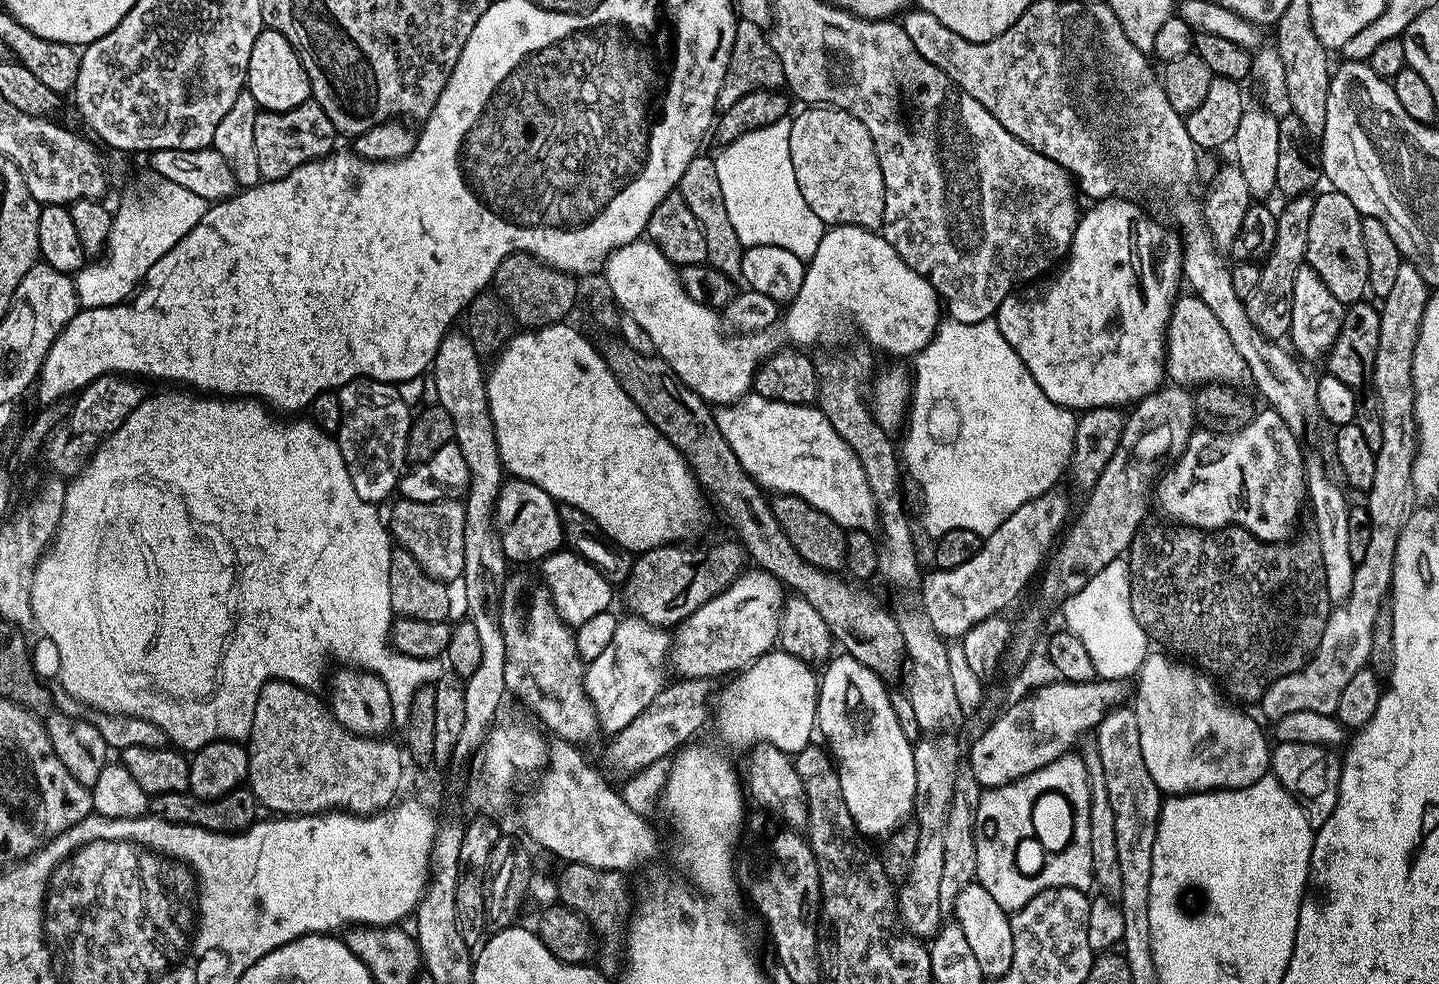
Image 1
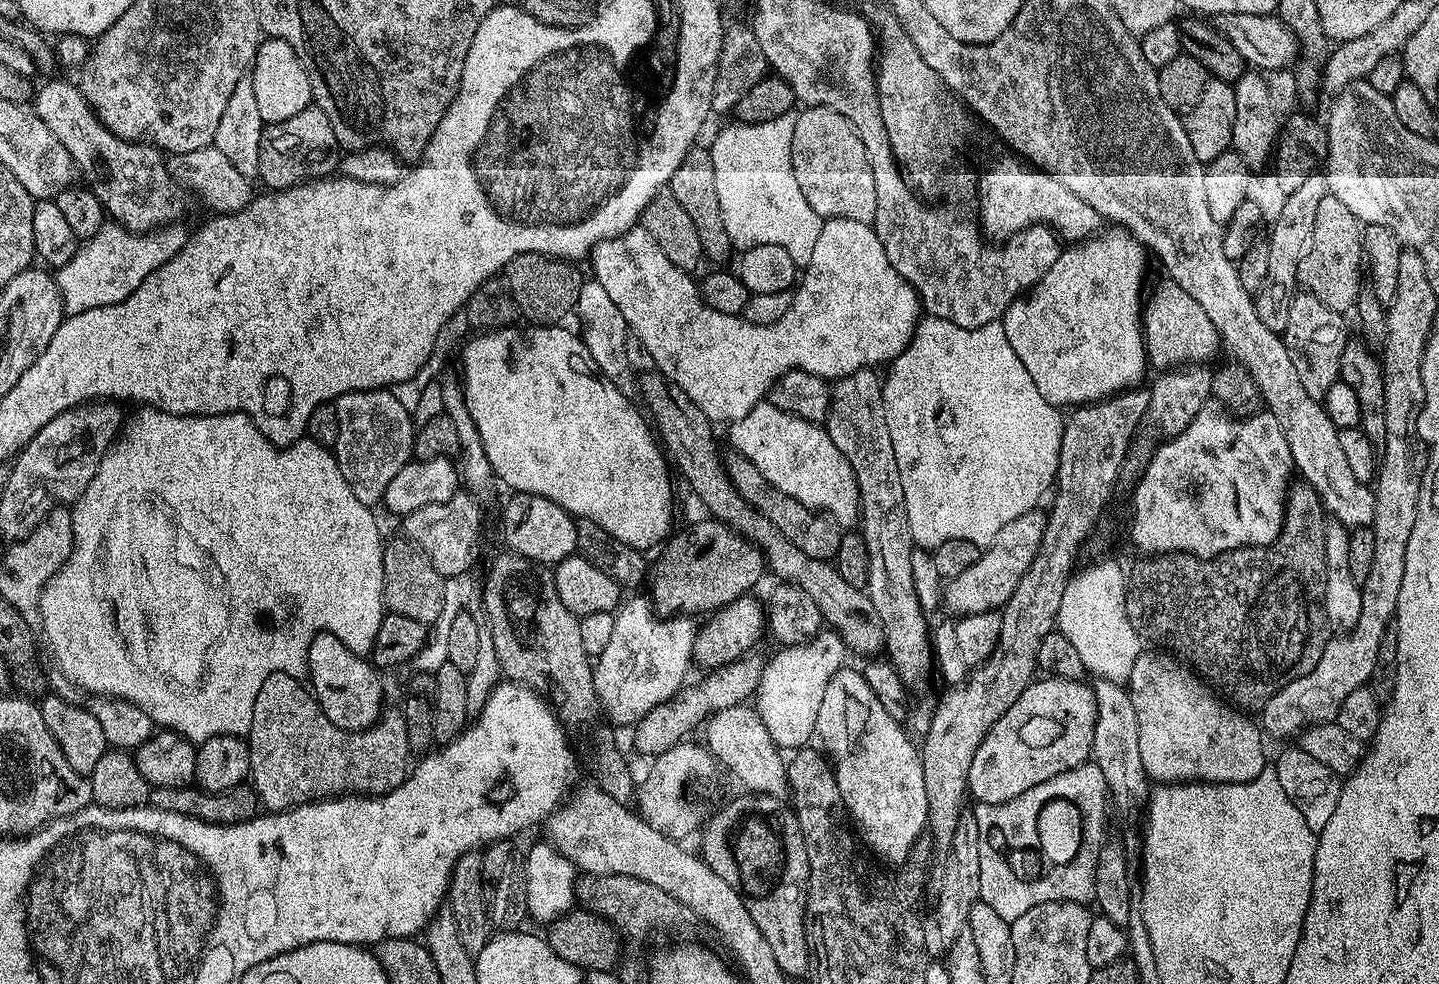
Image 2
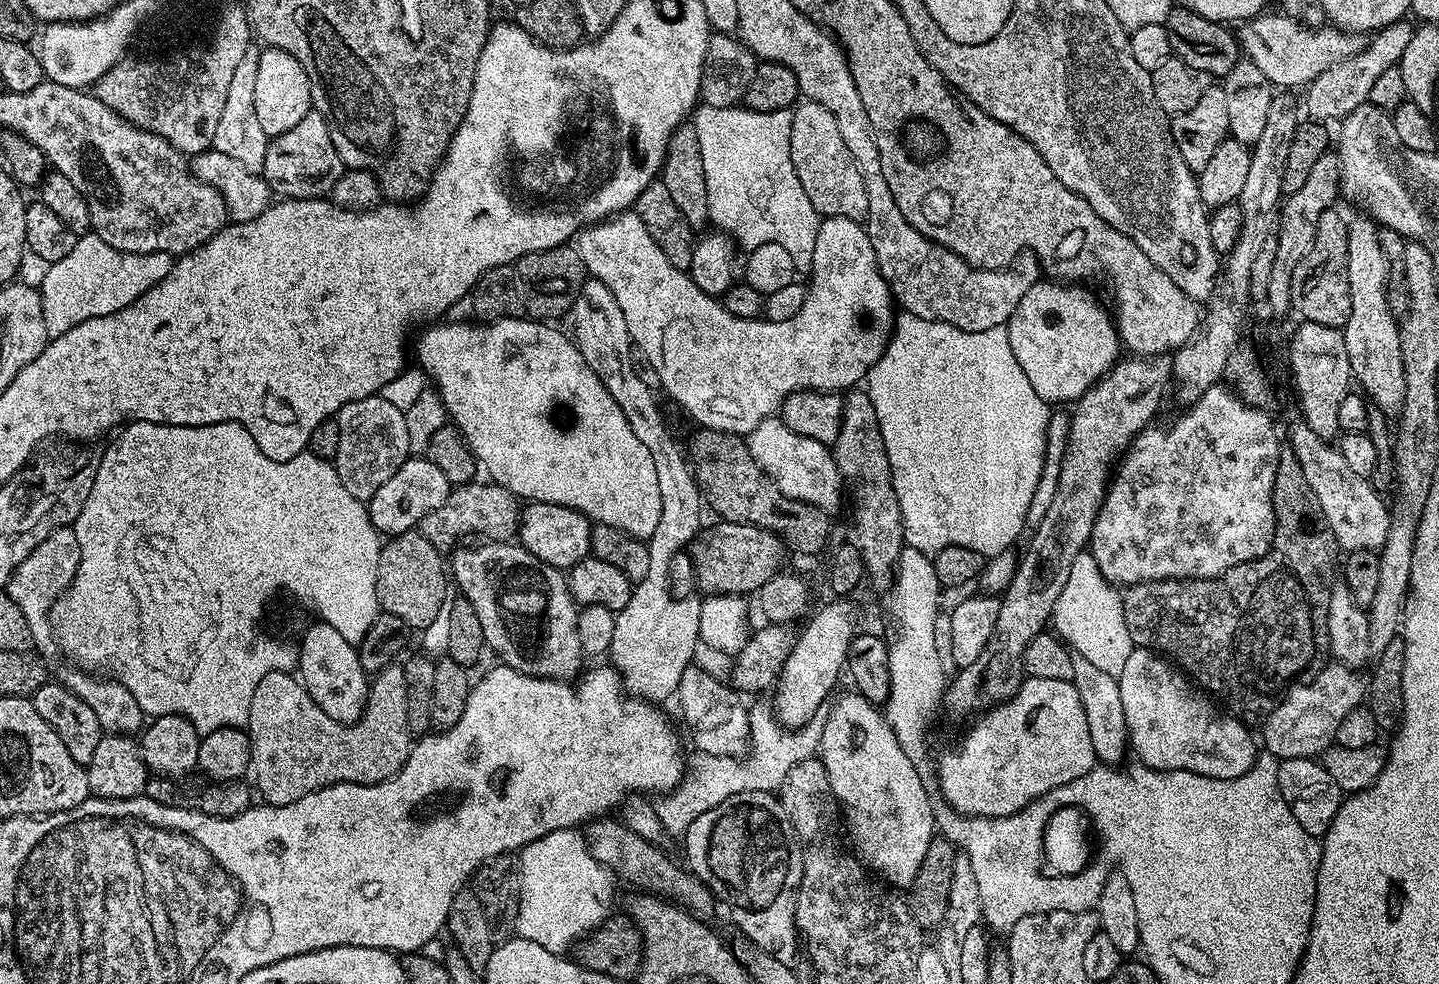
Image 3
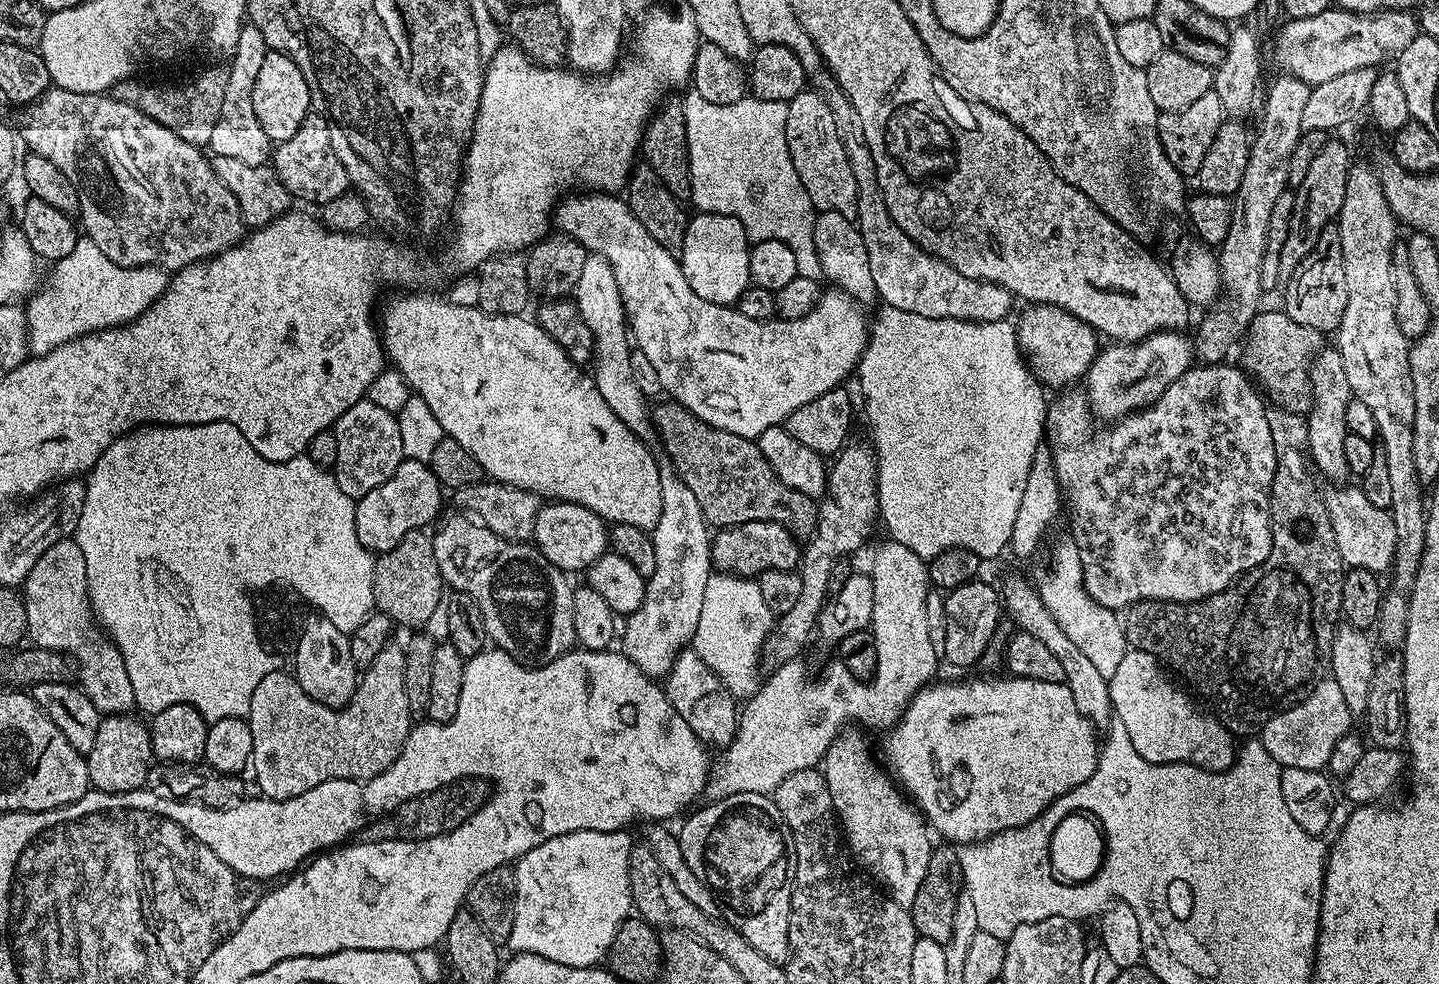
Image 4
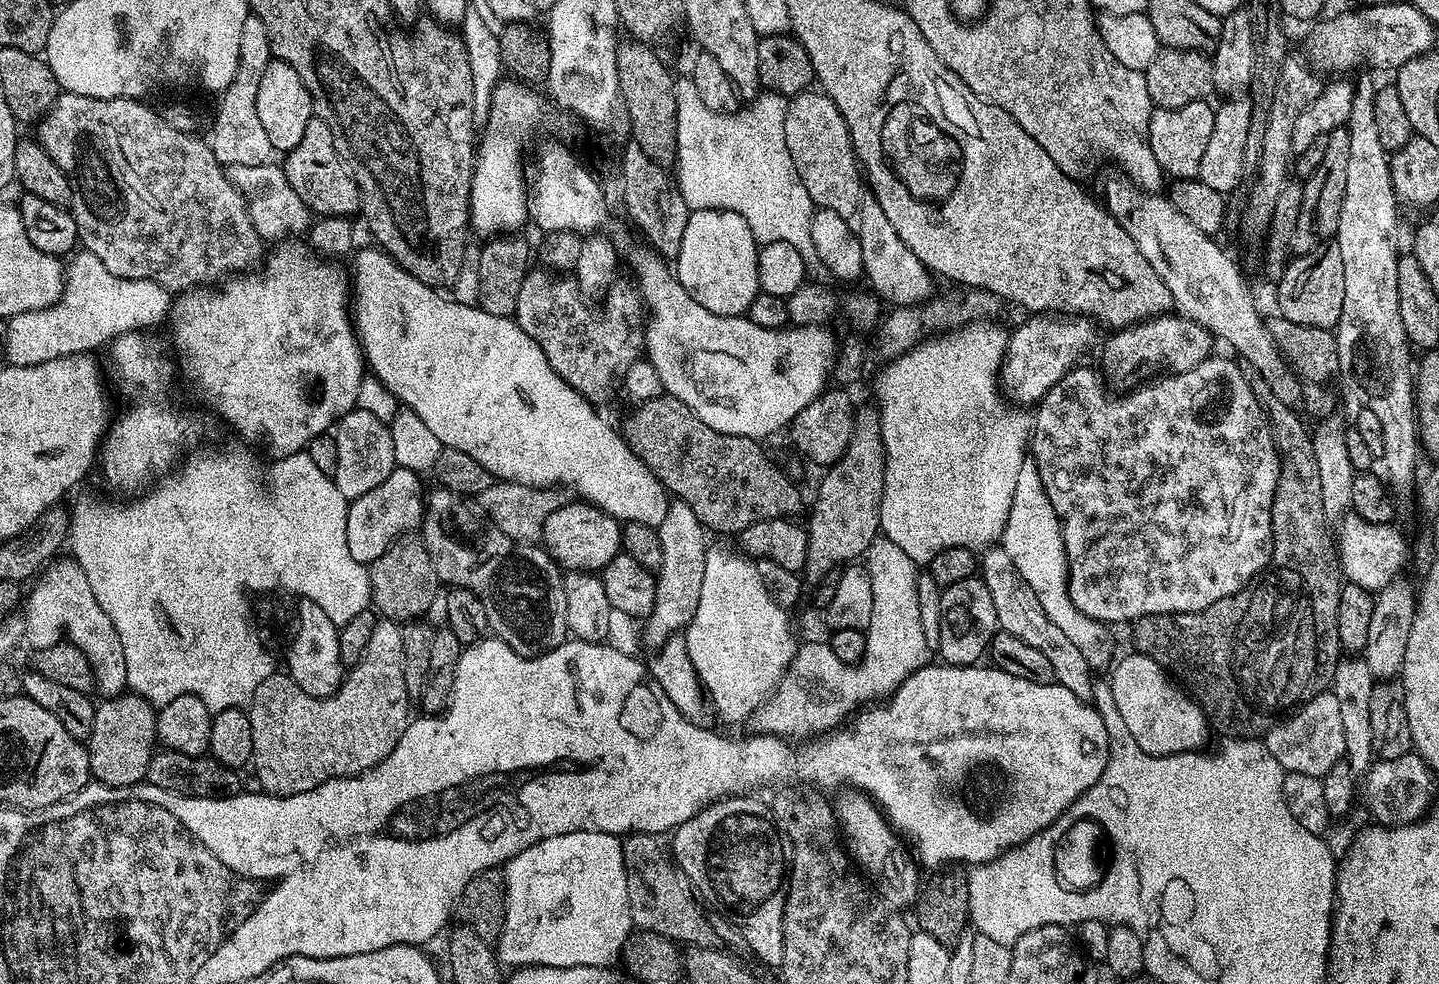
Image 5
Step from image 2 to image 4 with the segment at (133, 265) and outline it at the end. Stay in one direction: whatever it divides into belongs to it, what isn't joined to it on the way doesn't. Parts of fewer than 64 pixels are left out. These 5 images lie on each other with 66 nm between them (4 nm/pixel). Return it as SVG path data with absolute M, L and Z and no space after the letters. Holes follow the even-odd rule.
M87 238L77 239L74 250L70 250L66 258L55 261L51 268L52 277L43 281L42 287L26 304L28 351L32 356L44 356L74 338L85 336L87 332L99 332L101 328L118 328L138 319L163 294L170 279L169 273L153 264L141 268L118 266L110 262L110 258L106 258L106 254L102 254L102 250L98 250L98 246L94 246L94 242Z

